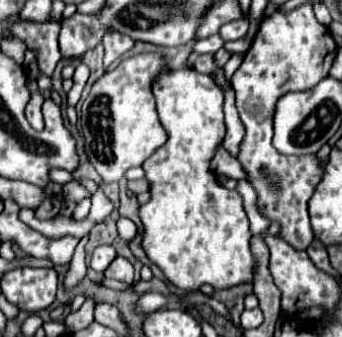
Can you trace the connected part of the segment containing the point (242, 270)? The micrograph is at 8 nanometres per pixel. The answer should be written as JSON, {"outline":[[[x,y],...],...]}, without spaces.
{"outline":[[[183,68],[157,78],[153,94],[169,140],[143,162],[151,188],[151,200],[139,210],[147,256],[177,288],[197,290],[201,284],[229,288],[251,282],[251,230],[241,196],[223,188],[209,172],[215,148],[225,136],[221,88],[195,68]]]}

